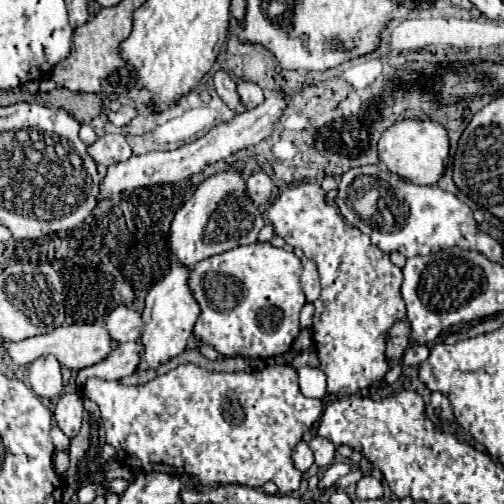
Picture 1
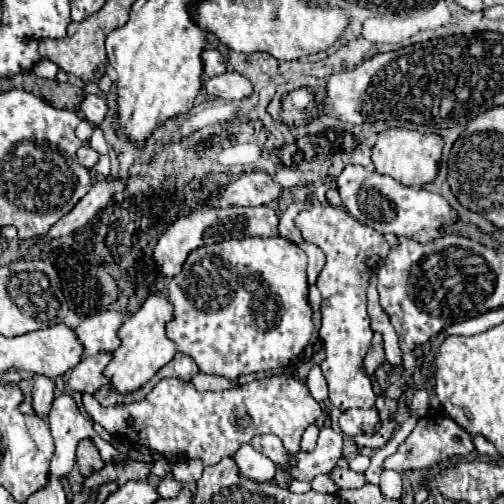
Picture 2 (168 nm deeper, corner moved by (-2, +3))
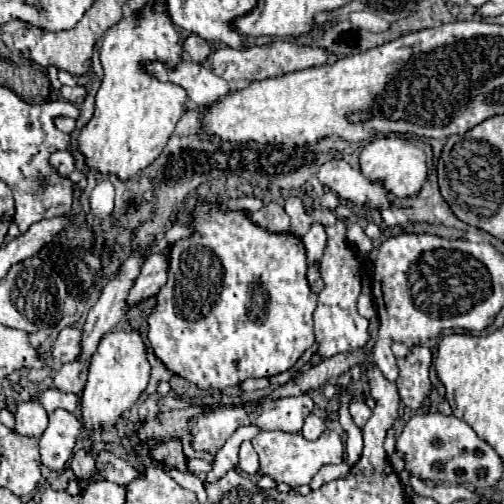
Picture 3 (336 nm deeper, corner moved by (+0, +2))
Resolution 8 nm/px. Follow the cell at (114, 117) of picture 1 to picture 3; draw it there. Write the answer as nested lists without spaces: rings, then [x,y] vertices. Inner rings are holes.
[[[60,86],[60,94],[64,100],[68,102],[74,102],[74,104],[80,104],[86,96],[86,90],[82,86],[76,86],[76,88],[70,88],[70,86]]]

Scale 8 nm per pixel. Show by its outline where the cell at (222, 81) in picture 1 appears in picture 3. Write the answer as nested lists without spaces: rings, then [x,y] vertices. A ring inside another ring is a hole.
[[[190,34],[184,42],[182,42],[184,50],[188,52],[188,56],[194,60],[194,62],[204,62],[208,56],[210,56],[210,46],[204,38],[196,36],[196,34]]]

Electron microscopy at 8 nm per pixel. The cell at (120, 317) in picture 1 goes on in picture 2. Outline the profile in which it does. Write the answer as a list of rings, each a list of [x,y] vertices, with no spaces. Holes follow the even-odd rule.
[[[104,311],[86,317],[82,325],[76,327],[76,335],[84,341],[84,355],[96,355],[100,351],[116,351],[120,347],[118,331],[124,323],[124,313]]]

